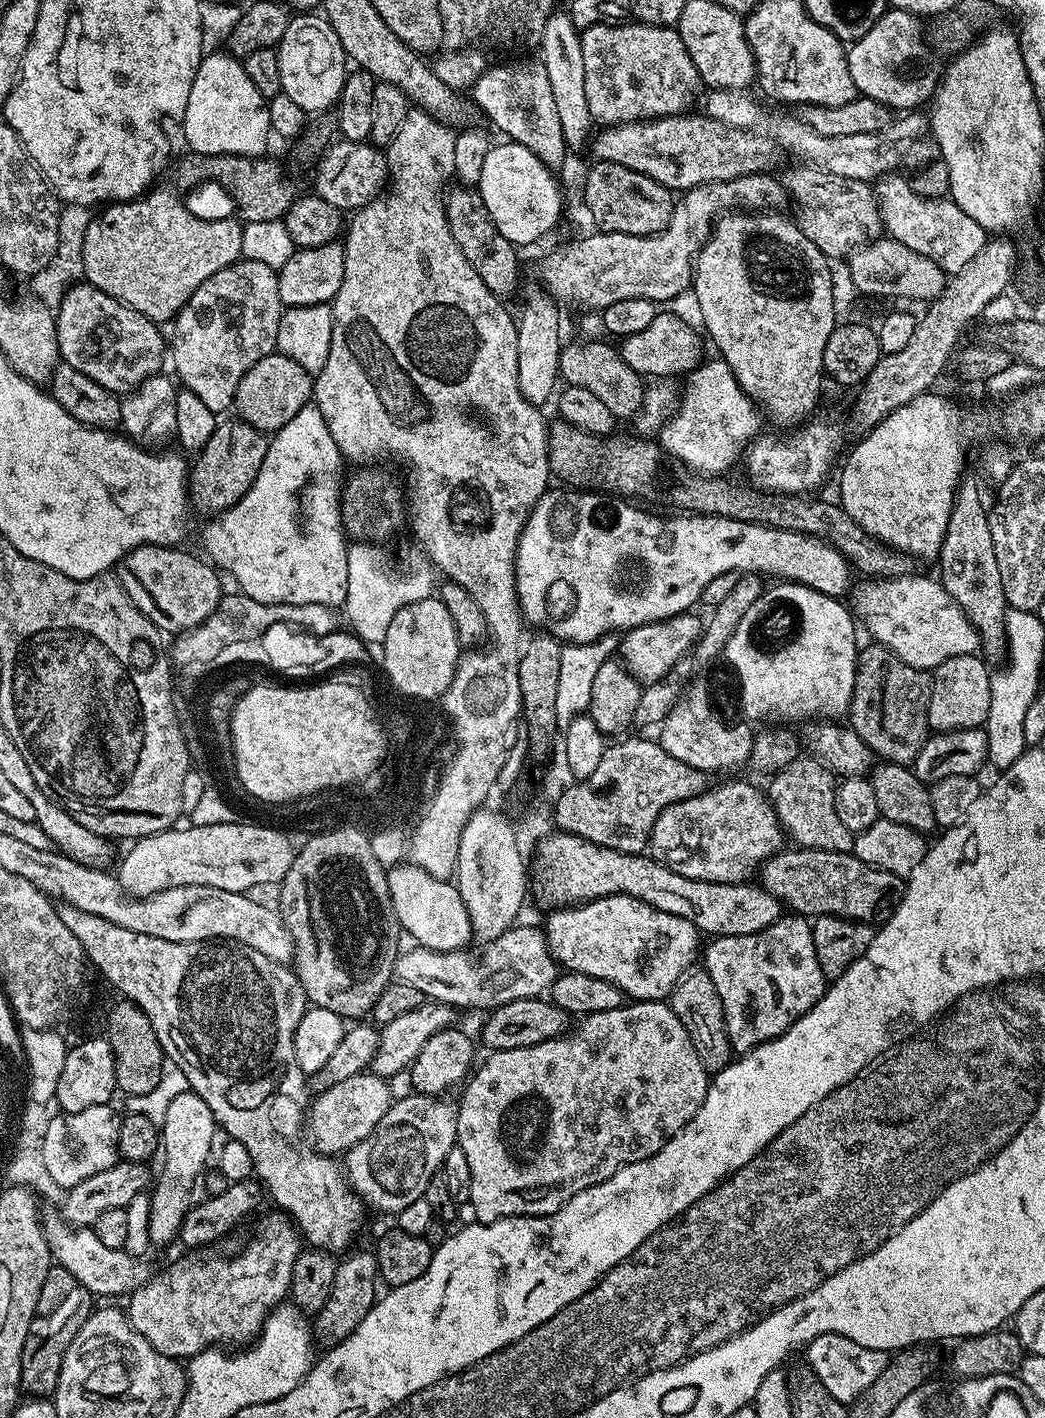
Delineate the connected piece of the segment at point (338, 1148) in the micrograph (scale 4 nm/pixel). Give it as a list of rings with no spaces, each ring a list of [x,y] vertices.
[[[365,1070],[354,1078],[346,1078],[346,1082],[338,1082],[338,1086],[330,1086],[330,1090],[319,1093],[315,1097],[316,1101],[313,1104],[311,1101],[310,1104],[310,1136],[316,1147],[329,1154],[344,1154],[362,1142],[362,1138],[369,1136],[394,1102],[388,1083],[385,1077]]]

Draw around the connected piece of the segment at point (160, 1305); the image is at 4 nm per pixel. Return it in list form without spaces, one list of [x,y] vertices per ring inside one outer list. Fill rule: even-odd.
[[[287,1219],[284,1220],[272,1220],[262,1225],[260,1233],[229,1260],[180,1260],[158,1276],[153,1275],[127,1297],[126,1315],[134,1330],[138,1330],[154,1350],[173,1358],[191,1358],[217,1346],[244,1346],[255,1340],[269,1312],[285,1303],[294,1262],[302,1251],[301,1233]]]

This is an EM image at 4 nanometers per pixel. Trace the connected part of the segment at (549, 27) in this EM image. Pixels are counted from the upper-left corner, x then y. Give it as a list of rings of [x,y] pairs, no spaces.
[[[556,10],[548,16],[538,48],[539,51],[542,50],[540,59],[546,68],[552,87],[552,95],[558,111],[565,144],[570,150],[576,150],[583,144],[585,147],[589,143],[590,133],[594,128],[590,106],[586,106],[586,66],[582,66],[580,30],[574,26],[573,20],[565,11]]]

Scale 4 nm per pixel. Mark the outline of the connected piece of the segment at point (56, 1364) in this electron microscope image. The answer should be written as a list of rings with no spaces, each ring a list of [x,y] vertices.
[[[54,1266],[48,1271],[36,1307],[39,1314],[30,1322],[30,1330],[26,1334],[26,1346],[22,1350],[20,1386],[29,1397],[48,1398],[55,1393],[58,1374],[62,1370],[62,1358],[93,1308],[93,1297],[78,1282],[78,1278],[70,1274],[70,1270]]]

